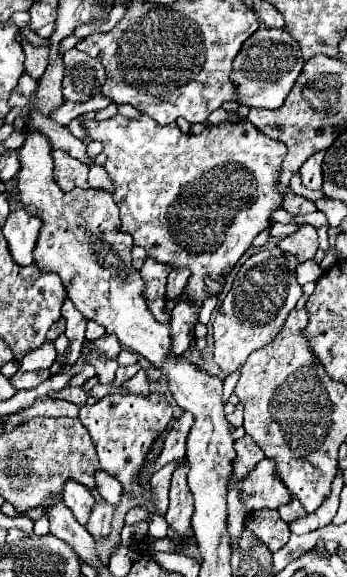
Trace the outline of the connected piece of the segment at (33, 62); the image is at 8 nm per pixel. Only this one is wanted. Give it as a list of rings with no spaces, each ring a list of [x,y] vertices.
[[[18,33],[16,39],[20,39],[24,55],[26,55],[26,71],[34,79],[40,79],[46,69],[46,63],[48,63],[48,47],[34,47],[22,33]]]

